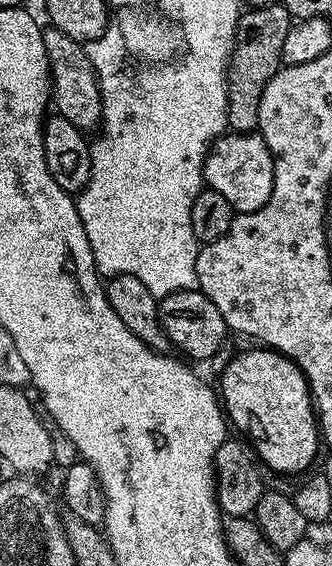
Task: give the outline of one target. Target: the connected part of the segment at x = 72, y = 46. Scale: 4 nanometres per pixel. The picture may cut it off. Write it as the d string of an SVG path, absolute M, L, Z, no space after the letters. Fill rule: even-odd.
M52 26L44 29L43 37L49 59L52 107L76 128L96 129L101 122L101 91L97 85L97 74L89 61L88 51L78 41L67 38L67 34Z

